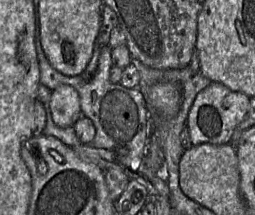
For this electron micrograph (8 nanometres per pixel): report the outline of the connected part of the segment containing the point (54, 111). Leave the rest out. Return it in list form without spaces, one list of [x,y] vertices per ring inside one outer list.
[[[58,86],[52,90],[49,110],[57,126],[61,128],[73,126],[81,117],[79,93],[72,86]]]

